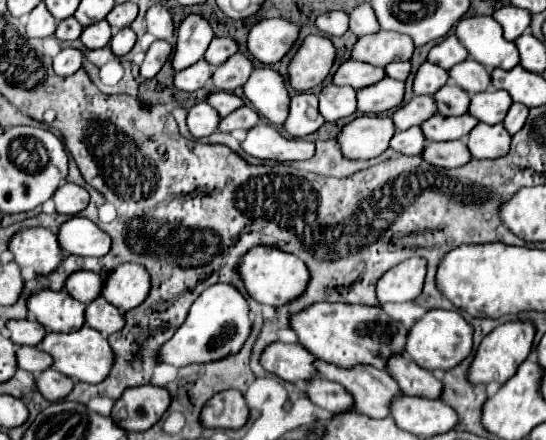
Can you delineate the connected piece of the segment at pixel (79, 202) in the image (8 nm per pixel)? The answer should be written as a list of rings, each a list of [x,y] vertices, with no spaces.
[[[64,182],[56,192],[54,192],[54,202],[56,202],[56,212],[74,216],[76,212],[82,212],[88,206],[88,192],[72,182]]]

